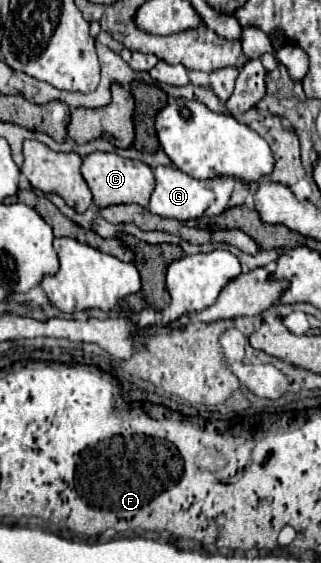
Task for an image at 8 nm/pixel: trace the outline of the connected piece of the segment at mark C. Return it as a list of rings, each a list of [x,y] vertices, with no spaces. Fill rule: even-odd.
[[[104,151],[90,153],[88,157],[84,157],[82,175],[94,195],[96,207],[106,207],[116,203],[138,203],[146,207],[148,197],[152,195],[154,189],[154,173],[146,163],[136,159],[124,159],[116,153],[104,153]]]

